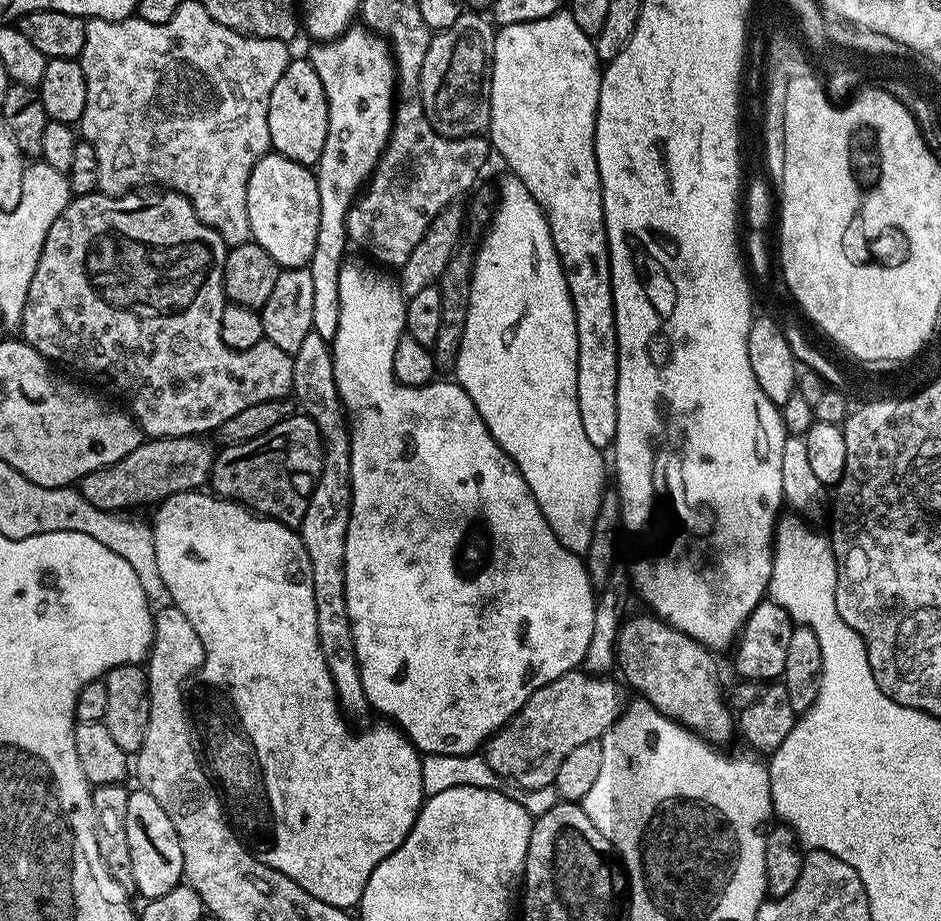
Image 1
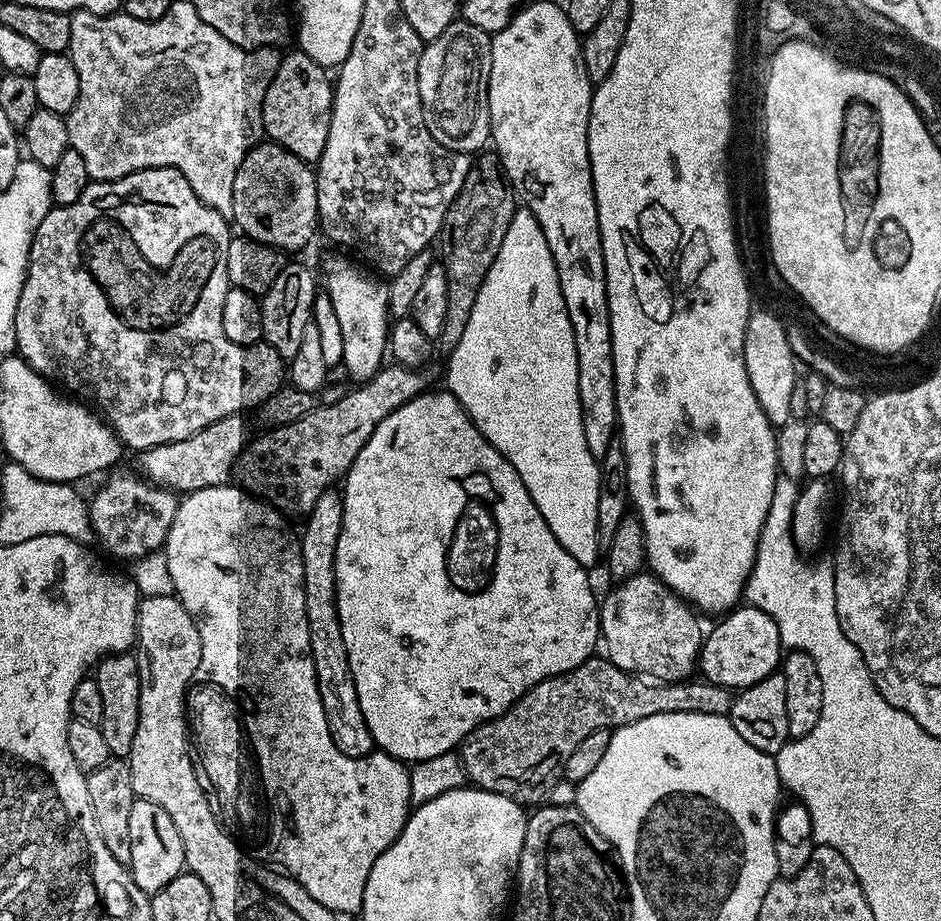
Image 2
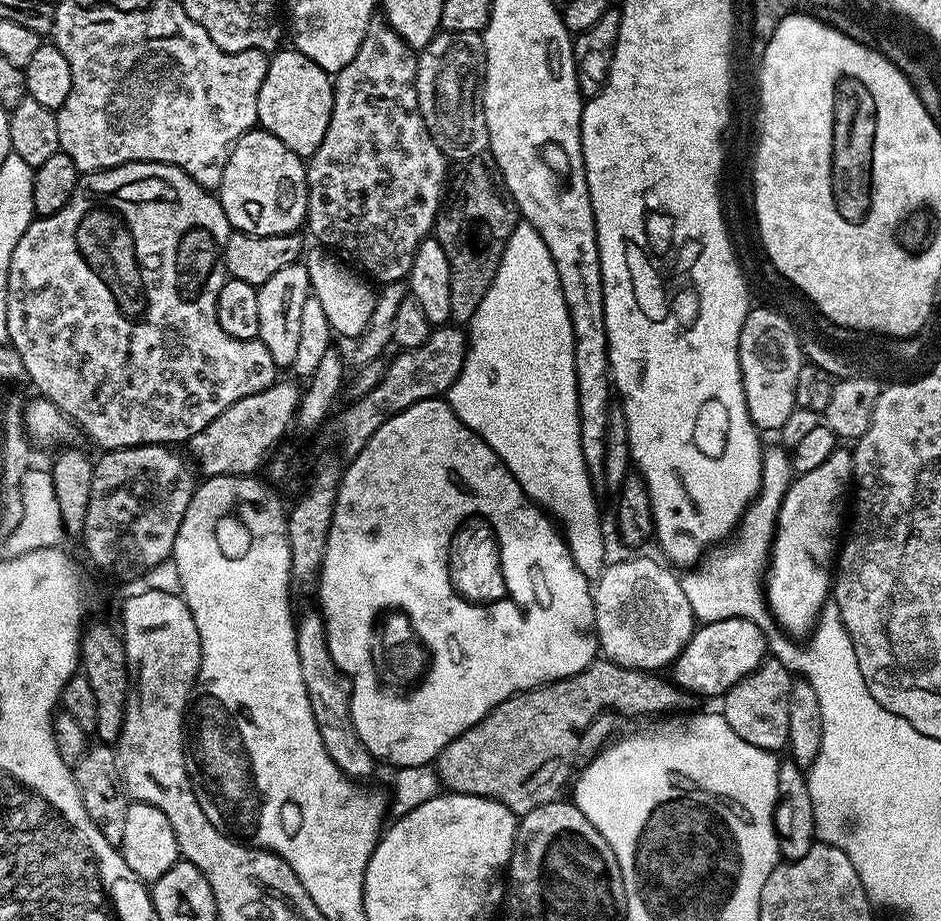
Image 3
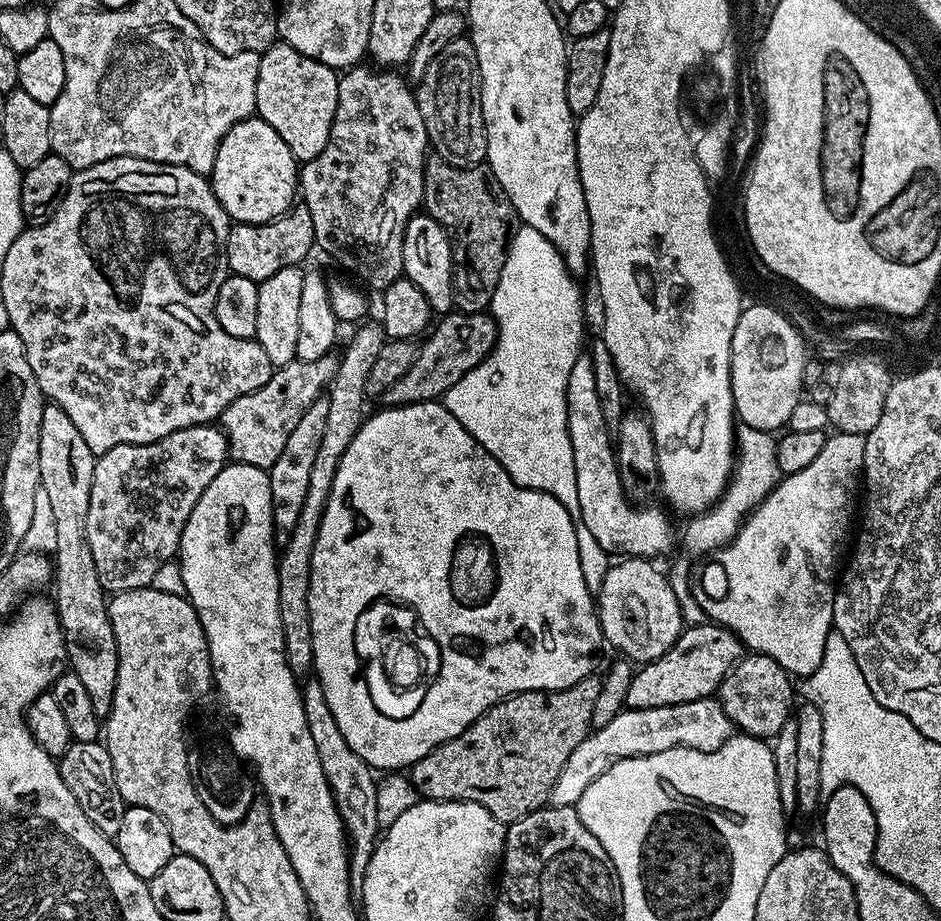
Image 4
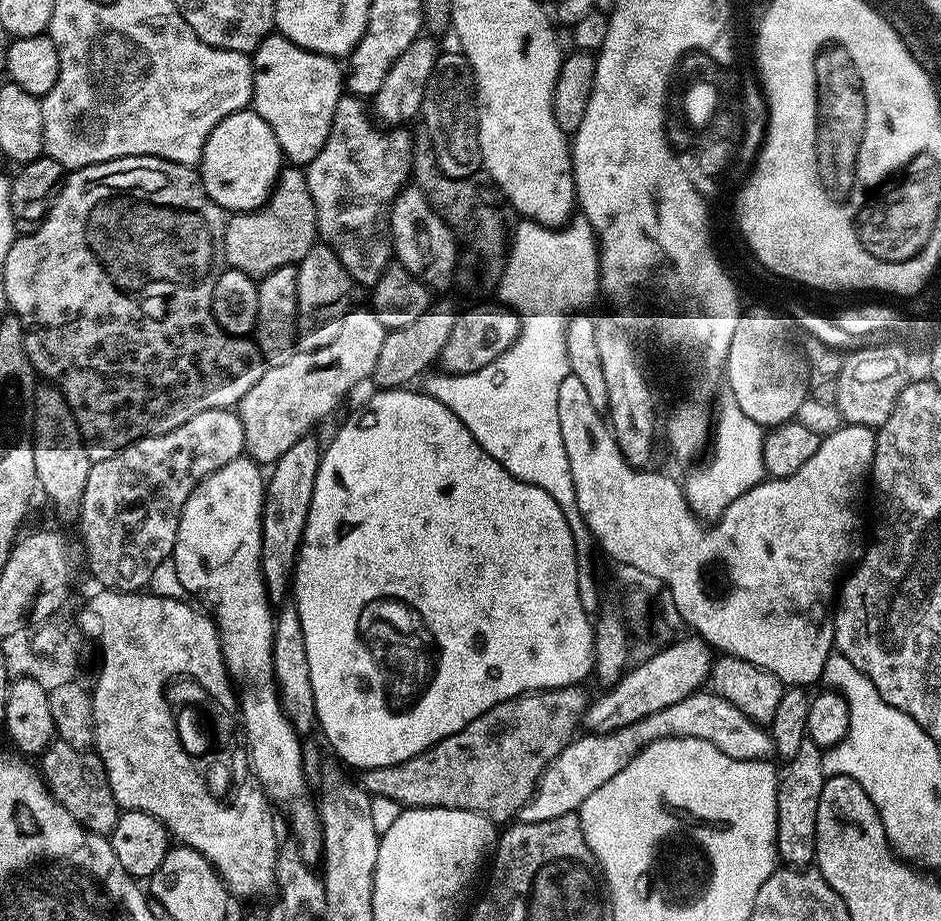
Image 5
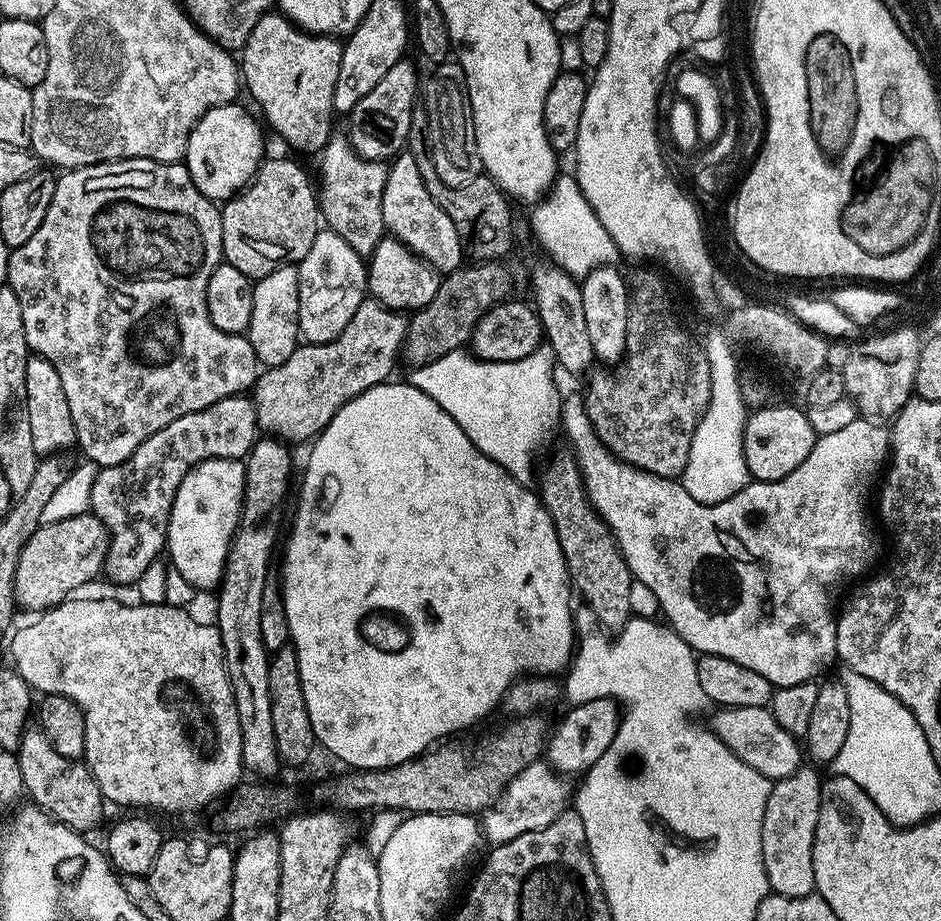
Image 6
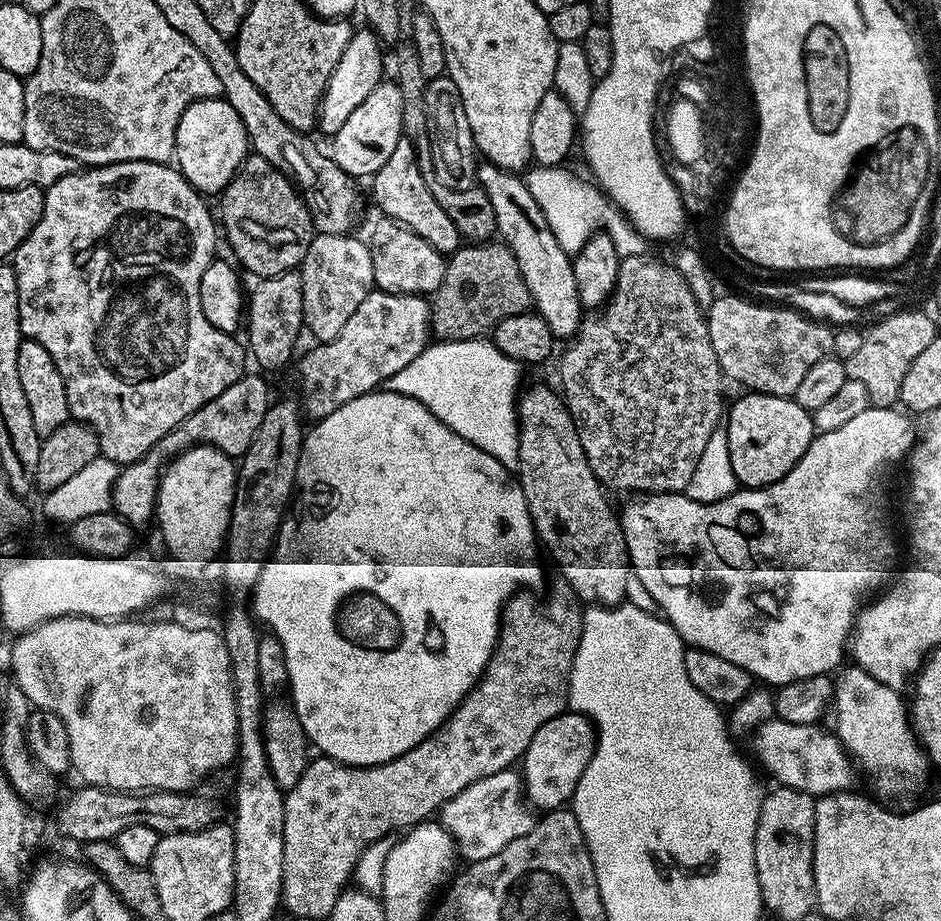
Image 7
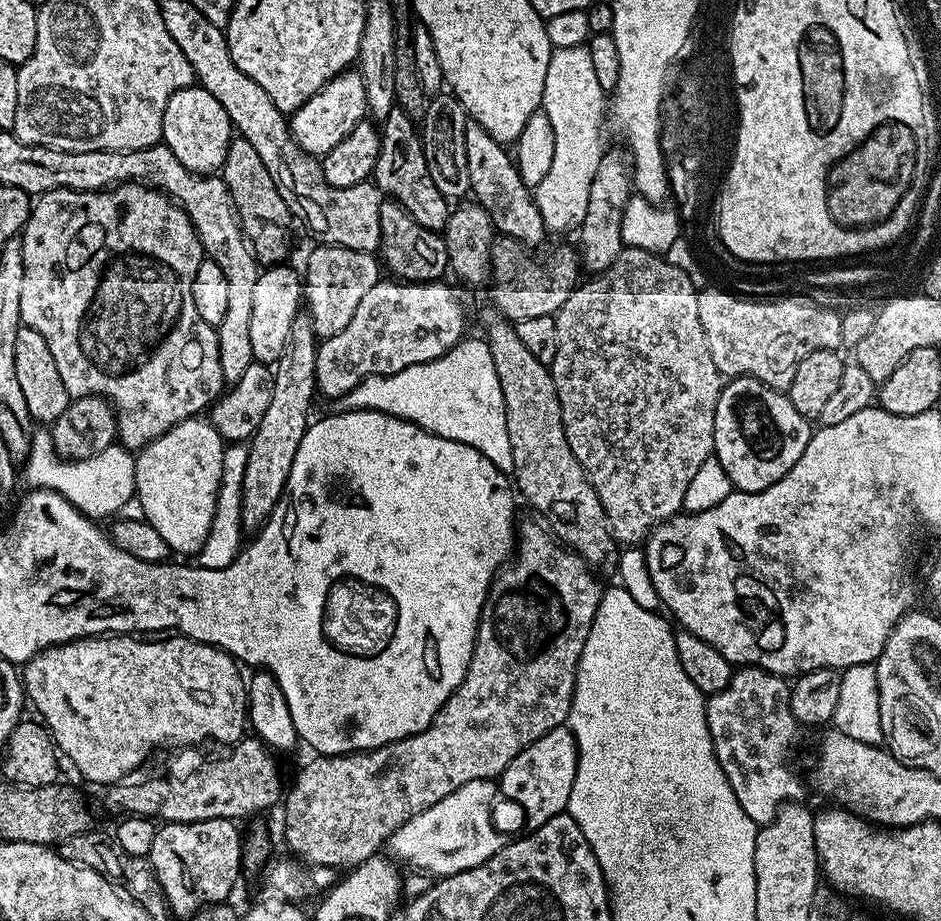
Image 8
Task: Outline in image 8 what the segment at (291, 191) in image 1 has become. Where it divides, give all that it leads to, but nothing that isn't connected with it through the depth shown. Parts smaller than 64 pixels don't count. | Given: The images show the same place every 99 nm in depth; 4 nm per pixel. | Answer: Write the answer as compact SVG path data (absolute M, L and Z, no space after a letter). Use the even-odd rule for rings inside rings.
M193 86L175 92L166 102L162 118L162 143L186 166L186 170L201 174L216 174L224 167L234 129L222 102L214 98L205 88Z

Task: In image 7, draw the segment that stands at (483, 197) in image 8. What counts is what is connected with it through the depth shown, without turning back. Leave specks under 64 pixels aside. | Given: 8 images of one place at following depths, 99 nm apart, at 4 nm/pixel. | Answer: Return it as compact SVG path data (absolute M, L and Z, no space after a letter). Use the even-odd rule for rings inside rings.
M481 163L476 169L476 179L486 198L490 198L490 206L494 206L497 233L514 254L514 262L518 262L518 270L526 282L536 315L550 326L553 337L575 336L580 329L582 305L578 285L574 283L572 256L558 246L558 238L554 238L546 214L542 214L542 206L538 206L534 194L530 194L527 183L517 173L507 172L505 168Z

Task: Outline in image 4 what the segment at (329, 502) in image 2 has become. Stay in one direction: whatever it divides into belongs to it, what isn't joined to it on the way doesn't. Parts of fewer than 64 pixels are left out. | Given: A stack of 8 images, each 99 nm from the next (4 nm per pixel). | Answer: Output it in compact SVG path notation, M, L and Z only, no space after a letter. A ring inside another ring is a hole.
M308 678L303 681L302 695L306 722L310 726L310 735L314 737L314 747L318 750L318 762L322 762L322 774L326 774L326 782L332 791L338 814L344 819L344 834L350 849L348 853L348 869L352 871L353 885L364 883L366 866L376 851L378 833L381 827L377 817L377 777L367 762L358 758L346 738L342 738L342 730L338 730L338 722L334 722L334 714L330 714L330 706L326 706L326 694L319 680Z

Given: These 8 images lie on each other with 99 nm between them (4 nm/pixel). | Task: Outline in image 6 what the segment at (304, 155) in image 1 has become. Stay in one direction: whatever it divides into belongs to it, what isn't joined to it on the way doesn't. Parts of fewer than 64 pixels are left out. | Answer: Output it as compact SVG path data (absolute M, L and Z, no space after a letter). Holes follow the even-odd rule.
M270 10L265 14L262 19L254 26L254 30L250 34L250 38L244 43L242 49L242 55L244 55L244 64L242 60L242 84L252 95L254 103L260 107L259 115L266 121L268 119L267 127L277 132L290 147L296 152L313 152L313 154L319 154L323 152L324 147L328 145L328 139L334 135L334 128L332 128L332 116L334 117L334 90L336 89L336 83L338 82L338 70L340 69L340 63L342 62L342 50L344 49L343 43L335 36L313 36L310 32L305 32L303 28L296 27L287 16L281 14L279 11Z

